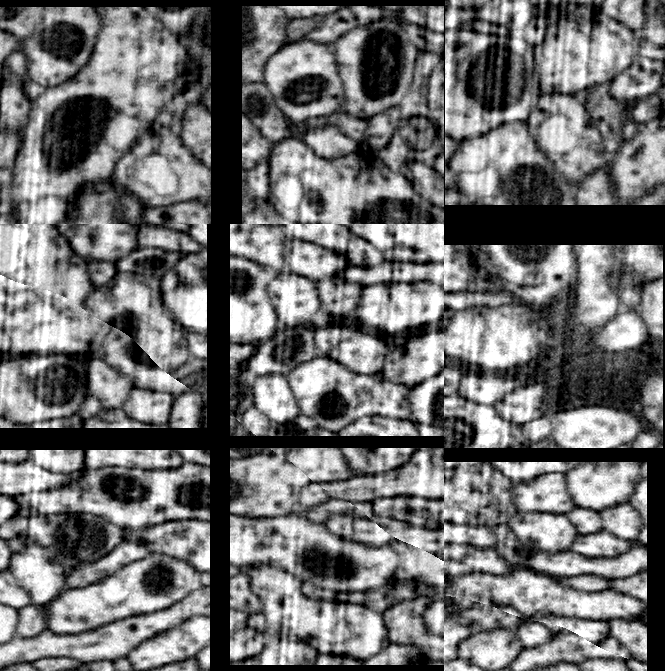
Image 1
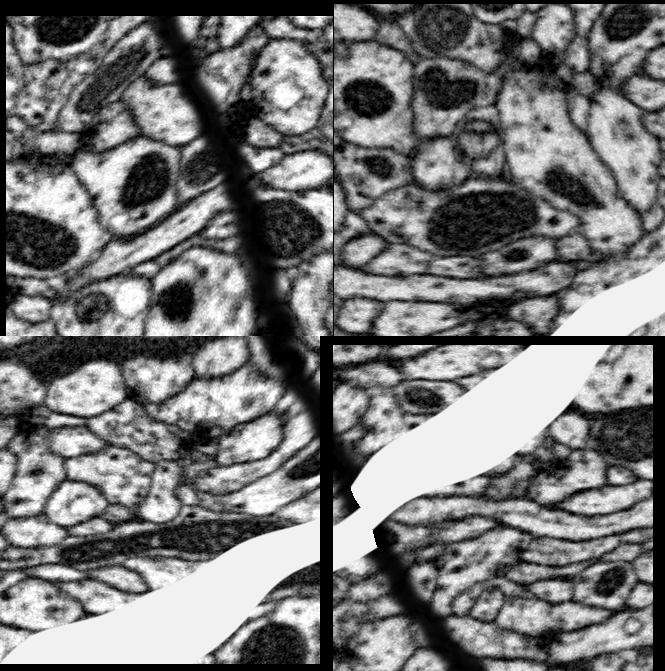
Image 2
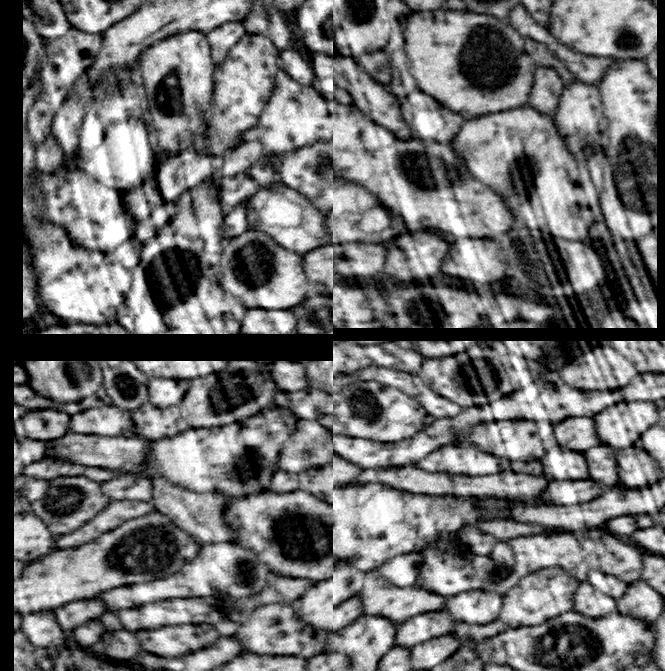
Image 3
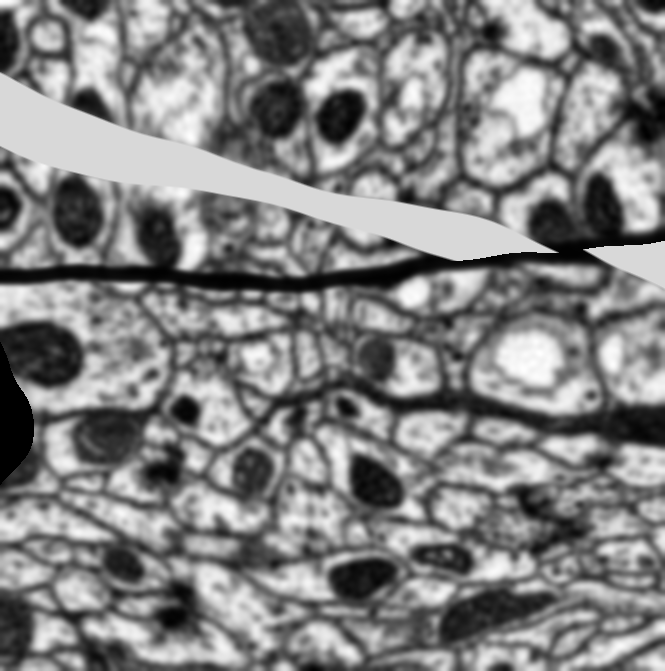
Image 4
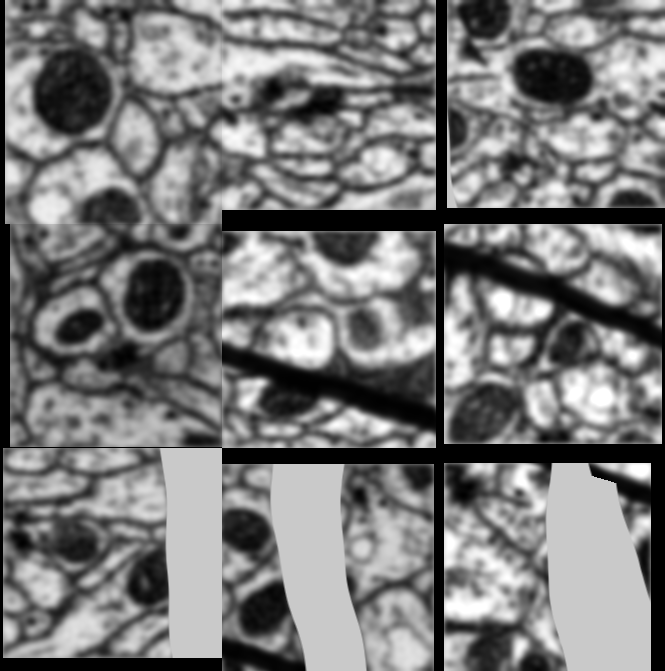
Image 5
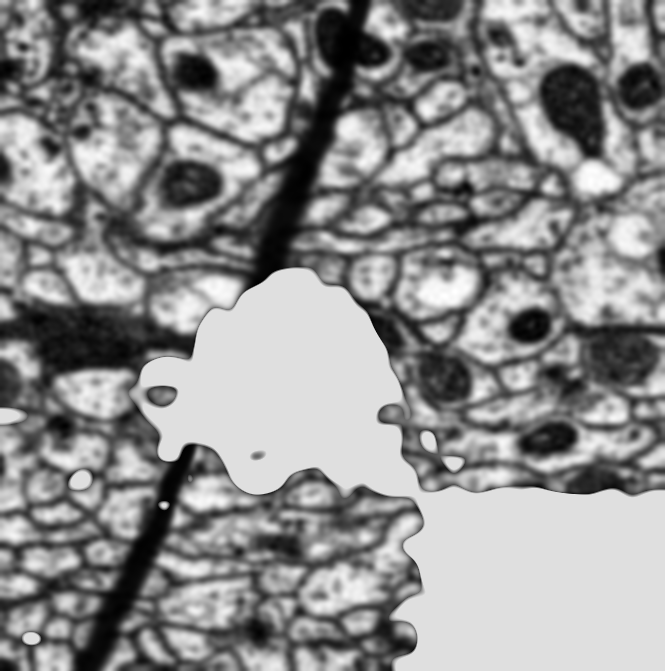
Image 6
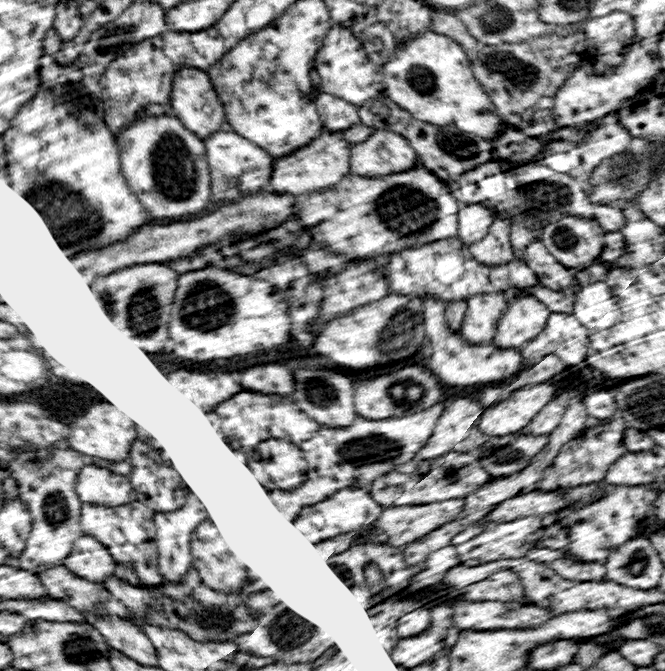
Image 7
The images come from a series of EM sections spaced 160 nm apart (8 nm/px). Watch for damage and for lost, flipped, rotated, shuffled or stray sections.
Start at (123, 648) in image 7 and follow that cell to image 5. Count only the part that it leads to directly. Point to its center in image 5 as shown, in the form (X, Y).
(318, 135)

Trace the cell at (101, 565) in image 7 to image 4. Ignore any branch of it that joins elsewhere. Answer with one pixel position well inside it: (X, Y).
(629, 555)

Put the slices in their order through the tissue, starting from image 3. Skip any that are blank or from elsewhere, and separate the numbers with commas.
3, 5, 1, 6, 4, 2, 7

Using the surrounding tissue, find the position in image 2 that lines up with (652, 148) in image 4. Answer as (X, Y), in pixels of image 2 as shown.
(81, 151)

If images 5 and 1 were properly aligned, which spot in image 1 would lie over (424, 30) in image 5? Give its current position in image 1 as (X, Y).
(582, 521)

